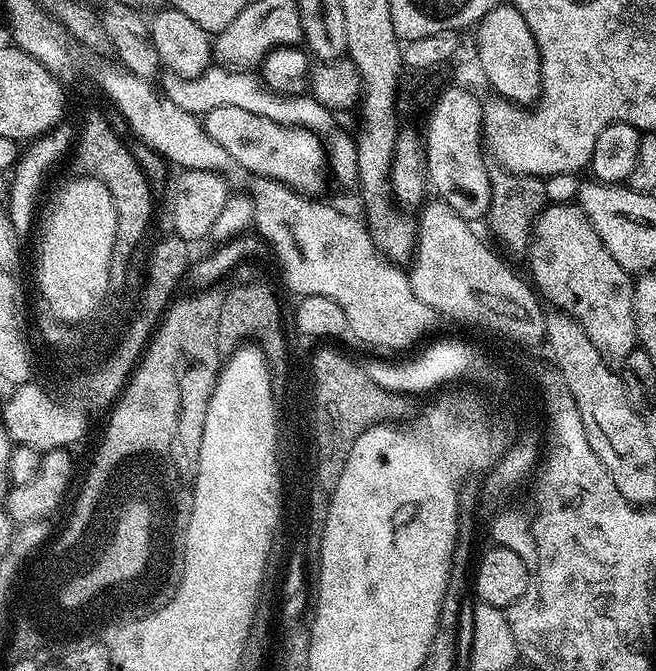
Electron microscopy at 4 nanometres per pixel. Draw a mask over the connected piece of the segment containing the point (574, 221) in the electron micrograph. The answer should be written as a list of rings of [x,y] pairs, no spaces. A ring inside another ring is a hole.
[[[549,203],[547,208],[540,212],[540,217],[532,226],[532,243],[528,245],[527,259],[532,259],[532,276],[535,287],[543,296],[561,312],[567,312],[586,330],[586,338],[598,346],[598,354],[611,368],[623,369],[627,356],[638,348],[636,334],[636,315],[634,314],[634,280],[627,268],[624,268],[606,250],[602,238],[598,238],[598,230],[586,218],[586,214],[580,209],[579,203],[556,204]]]

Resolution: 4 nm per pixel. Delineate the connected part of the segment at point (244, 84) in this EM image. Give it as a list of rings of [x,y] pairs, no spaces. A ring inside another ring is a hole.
[[[210,68],[203,76],[185,77],[169,70],[163,71],[158,78],[163,95],[186,110],[190,114],[203,116],[210,110],[221,106],[233,106],[247,110],[250,114],[269,118],[279,125],[309,129],[317,136],[326,139],[329,150],[330,170],[333,177],[344,186],[355,185],[359,181],[357,174],[357,148],[353,135],[342,130],[336,118],[337,115],[320,104],[310,94],[281,94],[268,88],[266,84],[253,73],[246,70],[229,70],[226,68]]]

